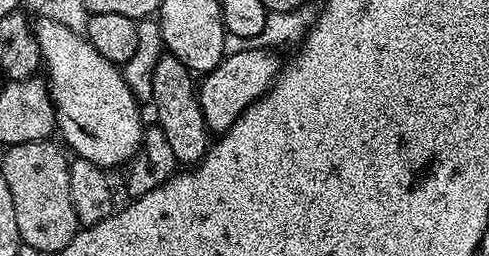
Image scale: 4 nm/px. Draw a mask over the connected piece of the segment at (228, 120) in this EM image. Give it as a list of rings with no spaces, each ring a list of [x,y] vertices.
[[[246,47],[230,52],[210,73],[200,78],[197,98],[203,111],[203,119],[214,134],[226,133],[239,119],[248,105],[254,105],[273,86],[279,72],[276,52],[265,47]]]

